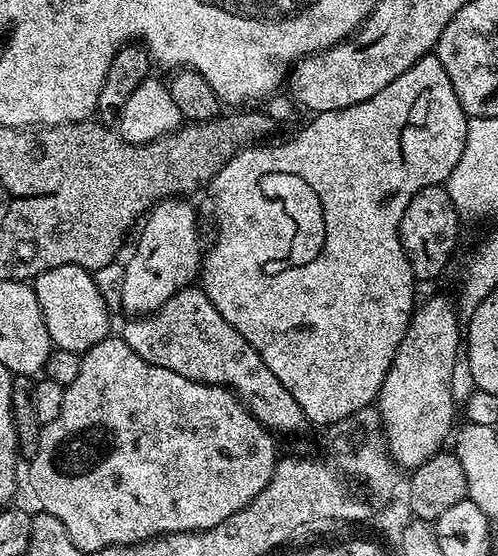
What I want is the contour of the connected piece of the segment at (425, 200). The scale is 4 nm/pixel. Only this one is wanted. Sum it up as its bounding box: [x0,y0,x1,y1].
[399,184,459,281]

